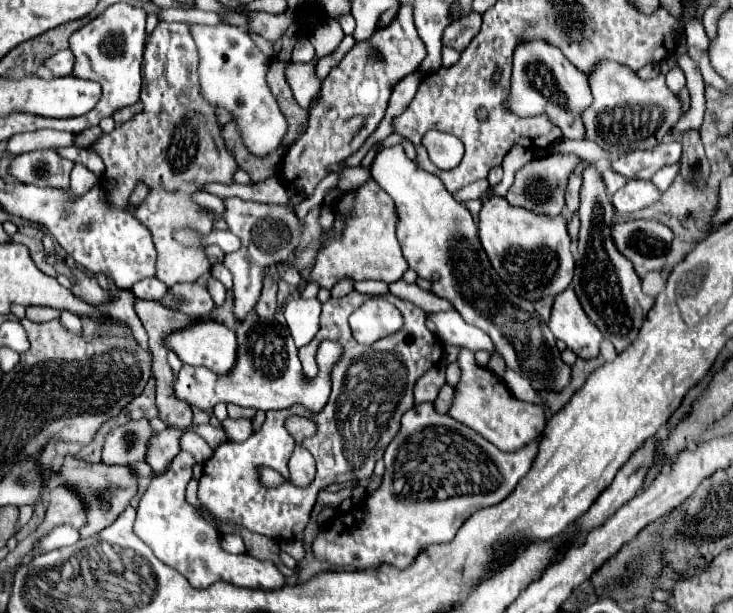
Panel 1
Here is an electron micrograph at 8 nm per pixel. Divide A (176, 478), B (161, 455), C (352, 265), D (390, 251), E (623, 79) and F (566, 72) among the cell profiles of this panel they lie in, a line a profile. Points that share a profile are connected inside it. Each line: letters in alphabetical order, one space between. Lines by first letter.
A
B
C D
E
F

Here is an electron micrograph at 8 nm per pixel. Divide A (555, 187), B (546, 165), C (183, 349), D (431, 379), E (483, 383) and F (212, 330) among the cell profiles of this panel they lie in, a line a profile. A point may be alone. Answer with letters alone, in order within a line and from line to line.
A B
C F
D
E

